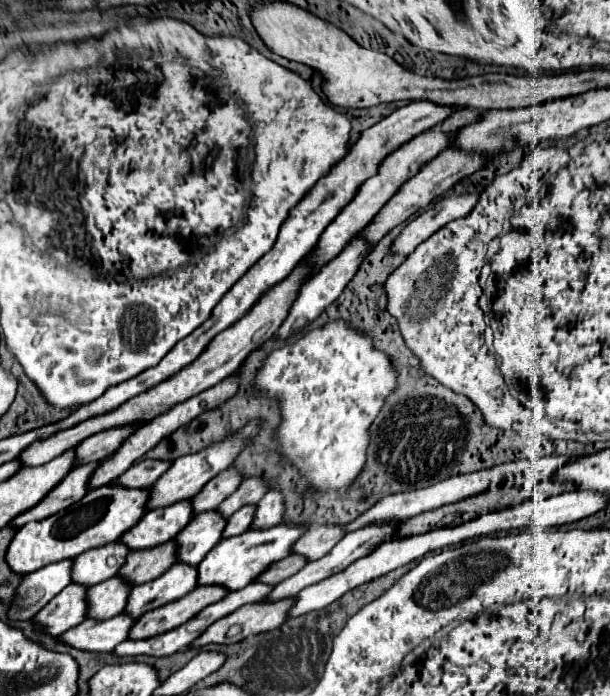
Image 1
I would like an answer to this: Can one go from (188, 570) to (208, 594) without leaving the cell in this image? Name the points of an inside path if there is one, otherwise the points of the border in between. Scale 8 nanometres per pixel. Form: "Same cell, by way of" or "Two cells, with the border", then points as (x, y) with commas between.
Two cells, with the border (151, 611), (176, 601), (176, 599), (181, 599), (184, 595), (188, 595), (190, 591), (196, 589), (197, 585)

